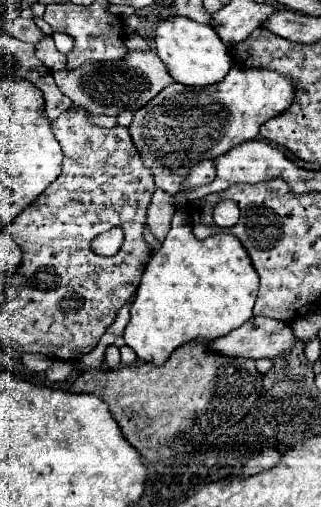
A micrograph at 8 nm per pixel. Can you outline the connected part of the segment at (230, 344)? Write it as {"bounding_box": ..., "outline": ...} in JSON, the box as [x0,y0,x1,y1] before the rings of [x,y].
{"bounding_box":[209,317,295,359],"outline":[[[251,317],[225,337],[209,343],[209,349],[211,353],[225,357],[275,359],[281,357],[293,343],[295,337],[289,323],[271,317]]]}

